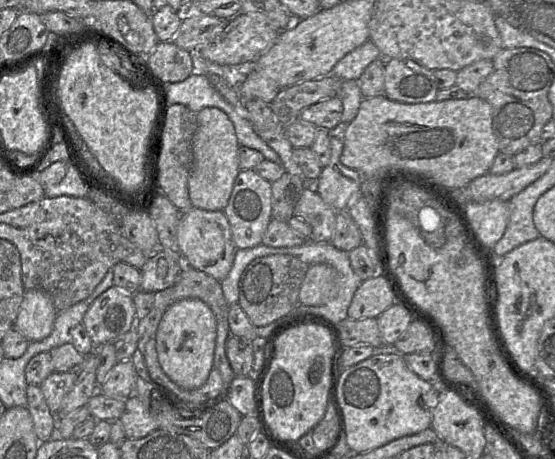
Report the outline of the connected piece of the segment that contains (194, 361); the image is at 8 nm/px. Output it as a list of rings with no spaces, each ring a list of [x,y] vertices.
[[[183,299],[163,314],[156,334],[156,350],[165,374],[185,389],[197,389],[208,379],[214,360],[217,322],[211,308],[200,299]]]

